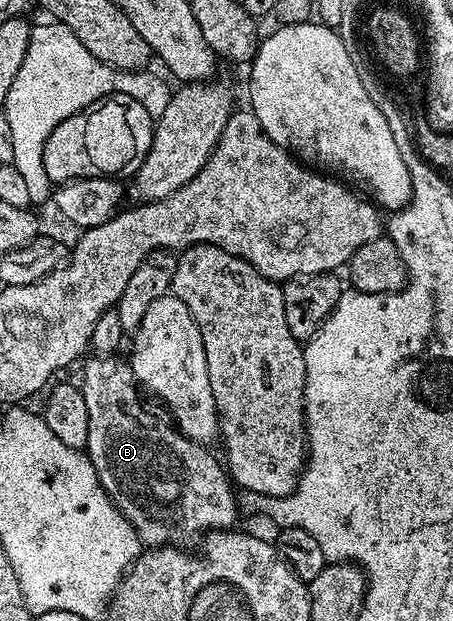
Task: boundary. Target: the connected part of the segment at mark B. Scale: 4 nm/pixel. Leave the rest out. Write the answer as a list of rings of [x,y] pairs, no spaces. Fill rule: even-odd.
[[[91,355],[82,362],[84,365],[81,388],[85,399],[85,412],[89,414],[89,435],[85,452],[97,471],[101,487],[121,511],[121,515],[125,515],[125,519],[137,531],[144,546],[179,547],[187,543],[183,541],[189,540],[190,537],[199,539],[212,531],[230,530],[235,521],[237,493],[224,462],[220,458],[218,461],[207,450],[210,448],[206,444],[190,441],[166,416],[158,417],[143,406],[143,401],[139,398],[141,389],[131,366],[121,358],[119,355]]]

